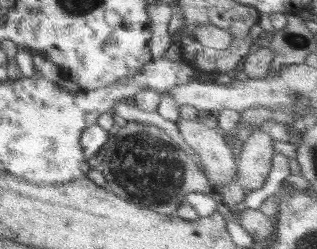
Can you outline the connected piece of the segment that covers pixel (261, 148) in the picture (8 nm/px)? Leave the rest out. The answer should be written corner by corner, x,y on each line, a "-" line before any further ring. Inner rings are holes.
255,129
243,143
237,158
236,184
244,193
262,187
274,157
275,139
264,130

